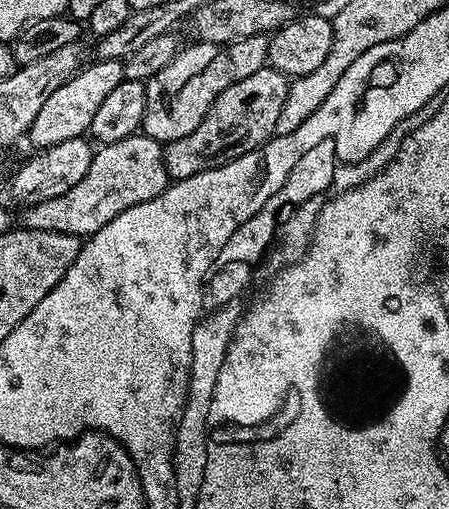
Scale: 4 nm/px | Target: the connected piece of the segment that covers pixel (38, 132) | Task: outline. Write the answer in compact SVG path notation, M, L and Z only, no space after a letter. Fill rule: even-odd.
M93 59L93 64L85 63L69 80L62 82L50 98L46 98L35 116L34 122L28 127L27 143L33 144L33 149L58 146L58 142L70 142L70 138L84 136L94 122L94 114L114 88L124 79L124 61Z

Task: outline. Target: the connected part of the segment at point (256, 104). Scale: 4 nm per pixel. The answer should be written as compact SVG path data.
M265 66L250 74L250 78L233 79L232 83L214 98L214 106L206 110L206 118L186 138L163 145L164 161L173 181L194 178L206 170L214 170L234 158L242 158L247 152L263 148L276 135L278 118L282 118L282 106L286 106L289 77Z

